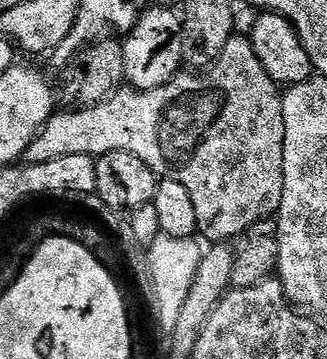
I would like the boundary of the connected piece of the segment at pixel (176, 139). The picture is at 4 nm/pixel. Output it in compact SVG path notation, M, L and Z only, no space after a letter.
M240 33L233 34L232 40L228 42L226 49L222 49L222 53L211 67L201 70L199 73L192 69L181 70L179 75L166 81L166 85L162 85L158 89L138 91L135 87L128 85L115 91L112 96L104 99L101 103L95 103L93 107L63 110L57 110L52 118L41 127L39 135L28 146L27 162L45 163L46 161L54 161L54 157L70 157L70 153L82 153L93 157L99 157L111 151L134 153L134 157L142 157L142 161L146 161L146 165L150 165L150 169L154 169L154 173L160 179L178 181L178 185L186 188L186 193L190 193L190 201L194 201L194 213L198 216L196 230L205 240L208 238L207 242L212 245L224 245L232 241L228 239L239 240L244 232L250 229L250 225L263 219L273 218L280 210L282 189L284 188L284 146L286 145L284 101L281 88L272 80L270 73L266 73L266 69L262 69L262 61L258 61L258 53L254 53L251 38L244 36L243 39Z

